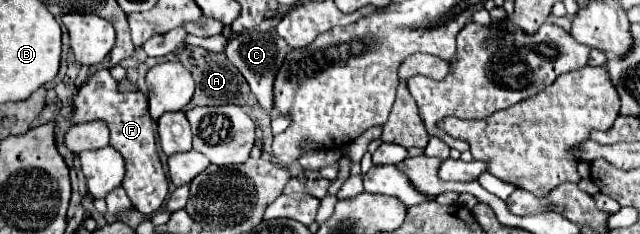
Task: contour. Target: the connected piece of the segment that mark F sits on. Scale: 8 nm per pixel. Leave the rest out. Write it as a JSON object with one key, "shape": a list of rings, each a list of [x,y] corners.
{"shape":[[[108,69],[96,71],[74,97],[74,123],[86,123],[92,119],[104,119],[110,127],[110,145],[118,149],[126,161],[124,189],[132,205],[144,215],[152,215],[168,195],[168,179],[162,163],[156,155],[156,137],[152,119],[148,113],[148,101],[140,91],[118,91],[118,83]]]}

